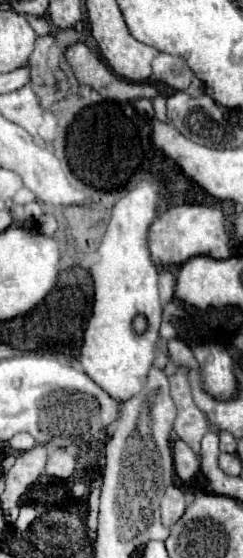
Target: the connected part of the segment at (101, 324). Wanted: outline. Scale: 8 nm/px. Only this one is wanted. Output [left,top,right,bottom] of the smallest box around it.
[80,181,162,403]

